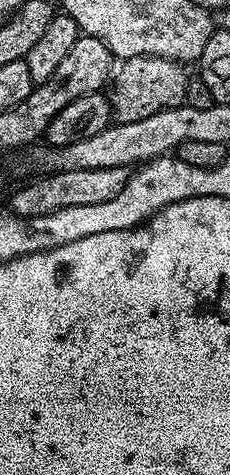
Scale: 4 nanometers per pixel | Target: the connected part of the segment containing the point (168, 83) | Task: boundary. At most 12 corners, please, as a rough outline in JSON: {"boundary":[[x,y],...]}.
{"boundary":[[175,60],[122,61],[109,84],[114,119],[141,122],[187,98]]}

